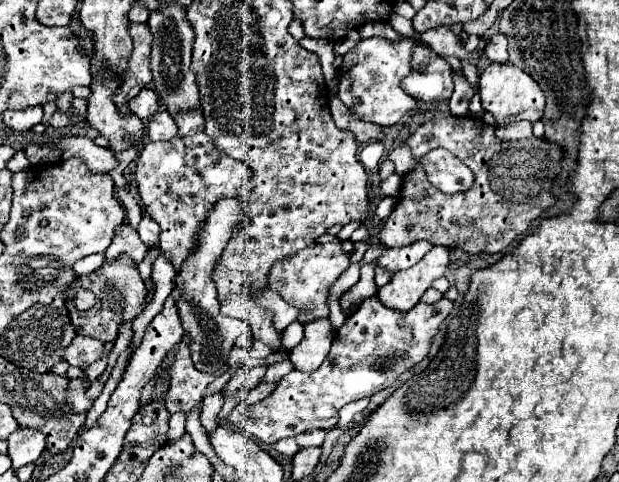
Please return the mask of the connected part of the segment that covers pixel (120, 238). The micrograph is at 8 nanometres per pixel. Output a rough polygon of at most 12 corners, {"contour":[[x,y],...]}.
{"contour":[[127,223],[115,231],[105,257],[113,261],[127,253],[139,263],[147,253],[147,245],[139,233]]}

